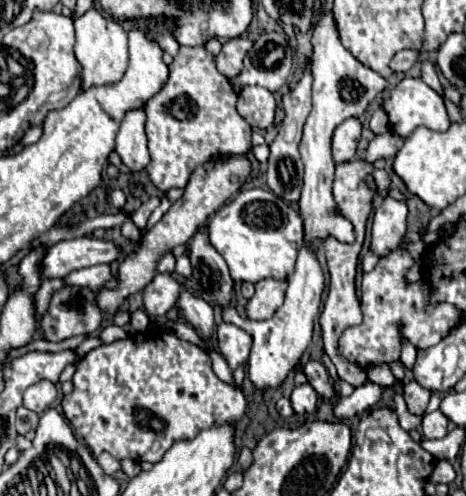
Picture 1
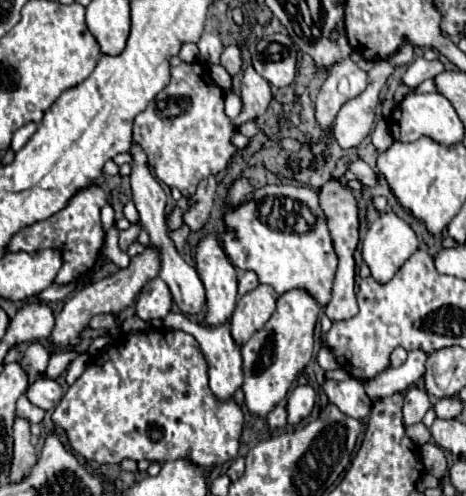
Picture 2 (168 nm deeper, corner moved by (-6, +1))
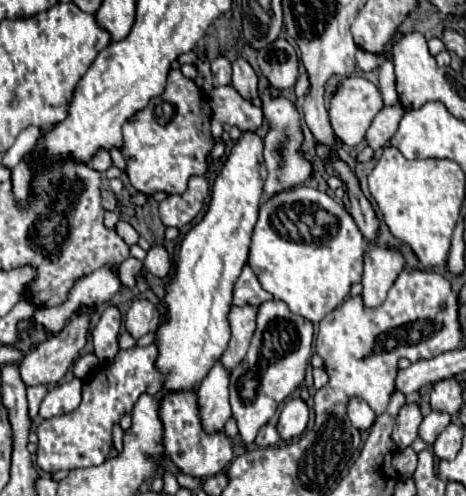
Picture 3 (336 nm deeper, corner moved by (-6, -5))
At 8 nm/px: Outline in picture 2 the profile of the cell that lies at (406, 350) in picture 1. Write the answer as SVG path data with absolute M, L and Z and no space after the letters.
M422 350L408 352L408 358L406 358L406 362L402 366L386 368L374 380L364 382L366 394L372 400L378 400L378 398L386 398L386 396L390 396L394 392L406 392L412 384L416 384L424 376L426 358L428 356Z

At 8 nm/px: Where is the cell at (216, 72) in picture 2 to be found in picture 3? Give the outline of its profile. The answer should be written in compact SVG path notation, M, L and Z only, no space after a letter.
M216 86L208 100L212 106L211 130L216 143L221 142L219 132L223 131L224 124L238 126L244 132L258 132L264 126L262 110L248 100L242 100L232 86Z

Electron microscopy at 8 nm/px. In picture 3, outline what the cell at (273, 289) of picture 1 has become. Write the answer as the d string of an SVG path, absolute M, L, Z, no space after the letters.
M252 304L232 306L230 316L228 316L230 328L232 328L232 338L230 338L230 344L228 344L226 352L220 358L220 362L228 370L238 366L248 352L252 334L256 330L256 314L258 314L258 306L252 306Z

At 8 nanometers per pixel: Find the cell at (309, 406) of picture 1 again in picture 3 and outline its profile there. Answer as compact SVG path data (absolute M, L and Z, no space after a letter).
M292 398L286 402L284 410L280 412L280 420L278 420L278 432L284 440L296 438L306 430L308 424L308 406L302 398Z

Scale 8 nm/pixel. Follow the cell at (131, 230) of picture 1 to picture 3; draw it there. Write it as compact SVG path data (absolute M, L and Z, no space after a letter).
M132 256L126 258L126 260L120 264L120 268L118 268L122 284L124 284L124 286L134 286L134 280L136 280L136 276L140 274L140 270L142 270L142 262L140 262L140 260L136 260L136 258L132 258Z

